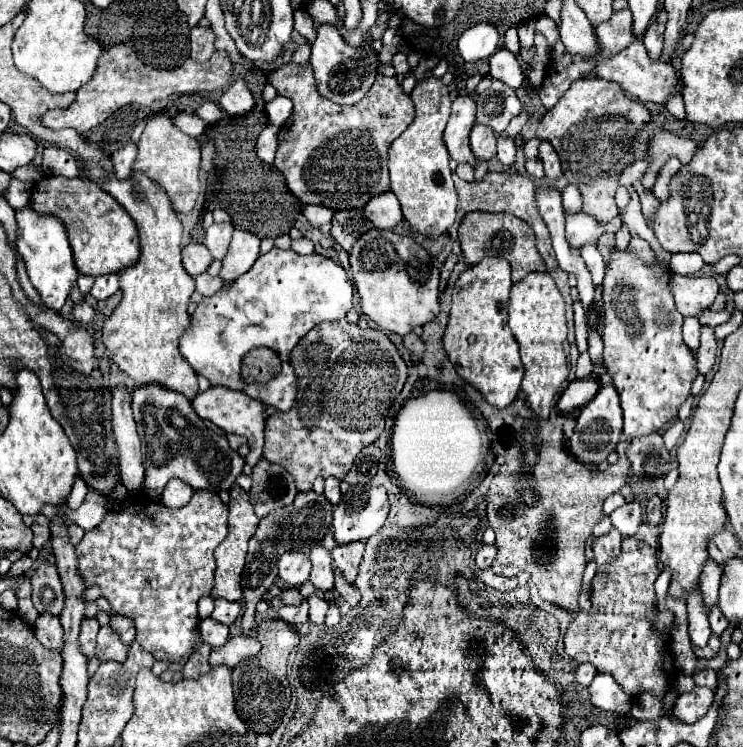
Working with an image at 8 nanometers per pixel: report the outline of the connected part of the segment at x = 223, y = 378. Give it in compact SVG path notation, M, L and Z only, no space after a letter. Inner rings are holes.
M269 250L259 256L253 268L237 278L231 288L203 298L191 316L191 328L183 334L179 352L189 366L205 376L213 386L241 390L249 398L287 412L297 396L295 372L289 354L313 326L345 318L353 306L353 284L343 266L323 254L301 256L293 250ZM257 346L275 350L283 362L281 374L267 384L245 384L241 378L243 356Z

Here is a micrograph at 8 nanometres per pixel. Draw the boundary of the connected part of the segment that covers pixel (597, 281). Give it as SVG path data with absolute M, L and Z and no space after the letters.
M587 244L587 246L581 248L581 256L583 256L583 260L585 260L585 264L587 264L587 268L589 268L591 276L593 276L593 284L595 284L595 288L601 286L601 282L603 282L603 274L605 274L601 252L597 250L595 244Z

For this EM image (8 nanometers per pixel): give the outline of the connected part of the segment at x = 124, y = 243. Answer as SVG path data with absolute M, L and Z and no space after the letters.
M45 176L43 188L39 184L35 186L29 204L39 214L53 214L63 220L79 274L103 276L121 272L131 264L137 264L137 258L141 256L141 246L133 218L115 198L103 192L93 180L81 176Z

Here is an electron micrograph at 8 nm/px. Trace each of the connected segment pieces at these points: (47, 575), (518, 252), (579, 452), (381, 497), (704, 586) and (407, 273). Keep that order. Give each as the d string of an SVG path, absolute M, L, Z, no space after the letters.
M41 564L33 578L33 604L39 614L51 614L59 616L65 606L65 594L61 588L59 572L55 564Z
M469 212L459 224L459 244L469 264L481 262L485 256L503 256L513 270L513 282L519 282L531 272L545 272L545 262L535 248L533 228L513 214Z
M601 386L595 398L579 412L575 432L569 438L571 452L585 464L601 464L615 450L621 436L621 426L623 426L623 414L617 390L613 386Z
M351 486L333 512L333 534L337 544L365 542L383 524L389 512L387 492L381 486Z
M709 558L705 564L705 570L701 574L701 594L703 594L703 602L705 602L705 612L709 616L711 608L717 604L717 594L719 594L719 580L721 580L721 568Z
M371 228L353 244L349 266L361 296L361 312L381 330L405 336L415 326L423 326L437 316L439 270L433 266L427 250L413 238L399 236L393 230Z

